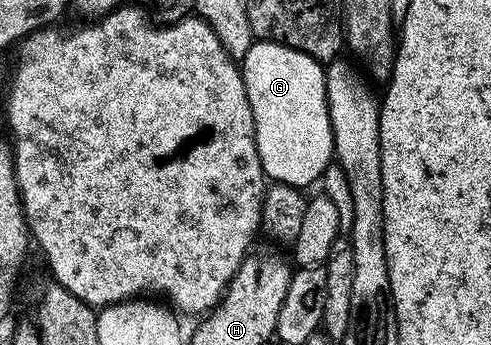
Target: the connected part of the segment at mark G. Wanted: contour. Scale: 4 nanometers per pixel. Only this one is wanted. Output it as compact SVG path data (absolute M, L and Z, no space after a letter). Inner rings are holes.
M252 40L241 58L243 86L253 111L255 146L263 172L272 182L296 187L316 184L333 161L323 70L309 55L272 41Z

